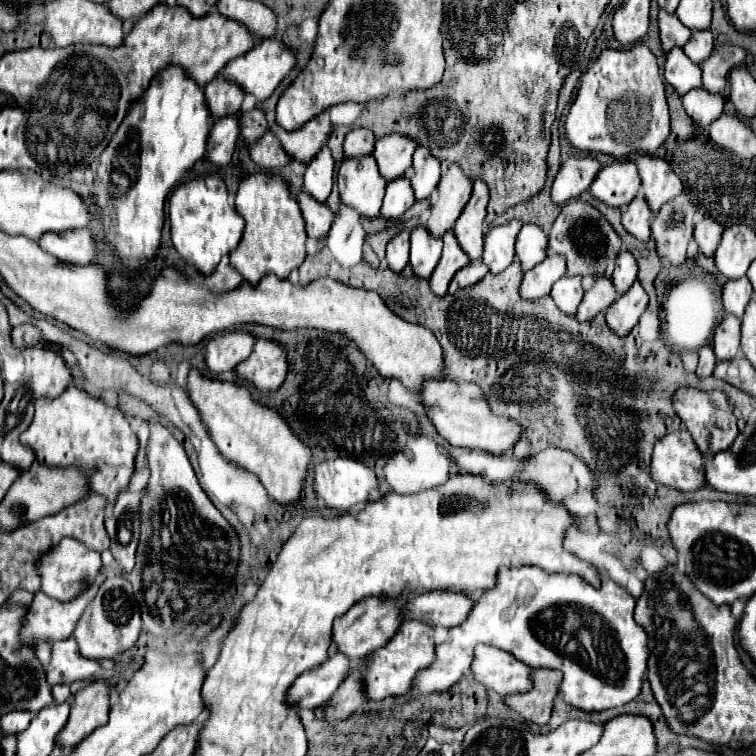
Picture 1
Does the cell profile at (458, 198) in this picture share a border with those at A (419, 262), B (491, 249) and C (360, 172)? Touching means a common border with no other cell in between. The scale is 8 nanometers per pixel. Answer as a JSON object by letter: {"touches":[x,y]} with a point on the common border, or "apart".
{"A":{"touches":[430,234]},"B":"apart","C":"apart"}

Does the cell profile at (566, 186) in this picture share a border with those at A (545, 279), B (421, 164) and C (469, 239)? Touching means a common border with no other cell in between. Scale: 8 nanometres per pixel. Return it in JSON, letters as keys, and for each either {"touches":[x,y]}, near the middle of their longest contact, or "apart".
{"A":"apart","B":"apart","C":"apart"}

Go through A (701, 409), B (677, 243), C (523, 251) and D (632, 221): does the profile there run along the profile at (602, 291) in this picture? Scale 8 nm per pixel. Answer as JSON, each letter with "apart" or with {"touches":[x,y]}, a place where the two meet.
{"A":"apart","B":"apart","C":"apart","D":"apart"}

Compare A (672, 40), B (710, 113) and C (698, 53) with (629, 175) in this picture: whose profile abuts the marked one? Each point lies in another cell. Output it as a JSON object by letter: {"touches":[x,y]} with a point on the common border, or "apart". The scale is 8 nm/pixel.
{"A":"apart","B":"apart","C":"apart"}

